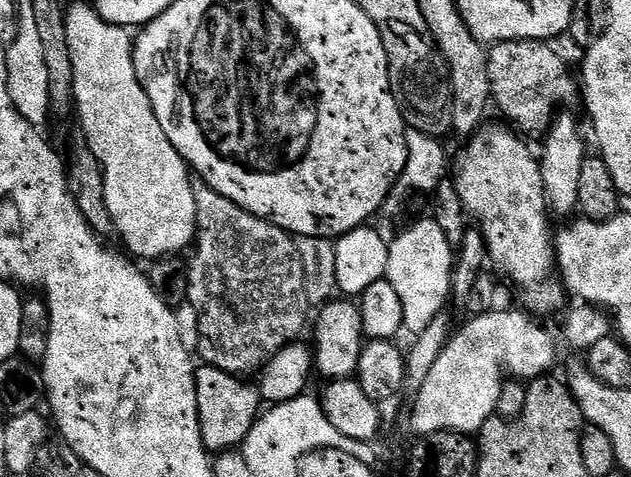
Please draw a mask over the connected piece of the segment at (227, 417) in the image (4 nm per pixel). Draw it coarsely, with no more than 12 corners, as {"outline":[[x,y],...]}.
{"outline":[[219,366],[195,370],[203,445],[244,440],[261,411],[251,384]]}

